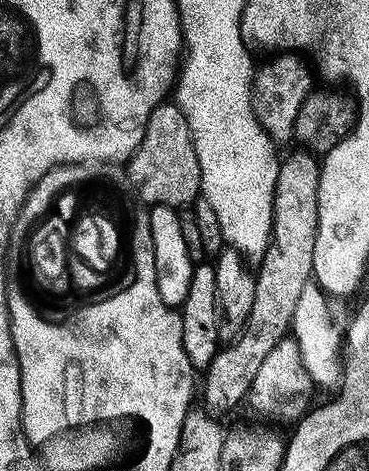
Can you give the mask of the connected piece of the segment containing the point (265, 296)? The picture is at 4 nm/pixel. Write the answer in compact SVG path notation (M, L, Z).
M297 151L287 160L285 157L278 165L274 191L274 225L270 231L270 245L260 258L259 264L262 265L256 268L256 294L246 327L233 342L227 343L219 351L217 358L205 369L206 381L200 384L200 396L202 392L206 399L205 407L214 414L226 412L247 399L247 393L264 358L291 331L293 315L303 303L306 283L311 283L314 275L312 254L316 254L318 237L322 166L315 153Z

